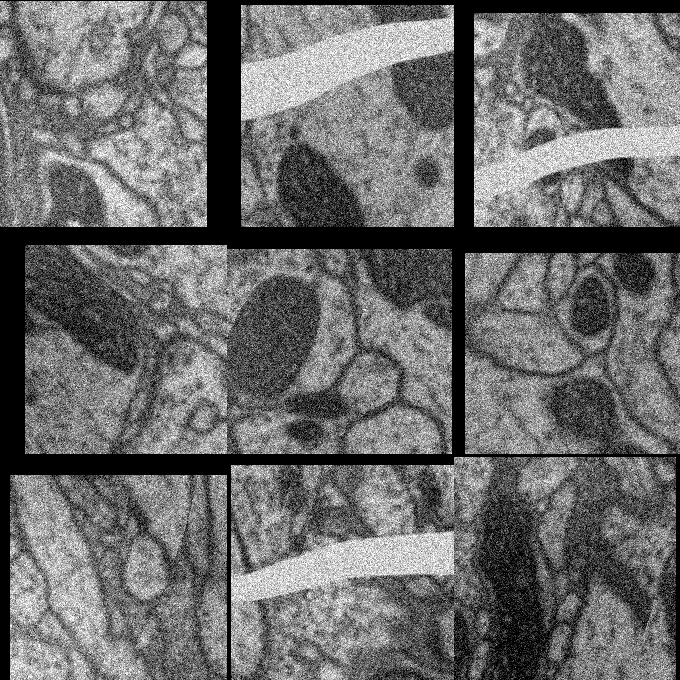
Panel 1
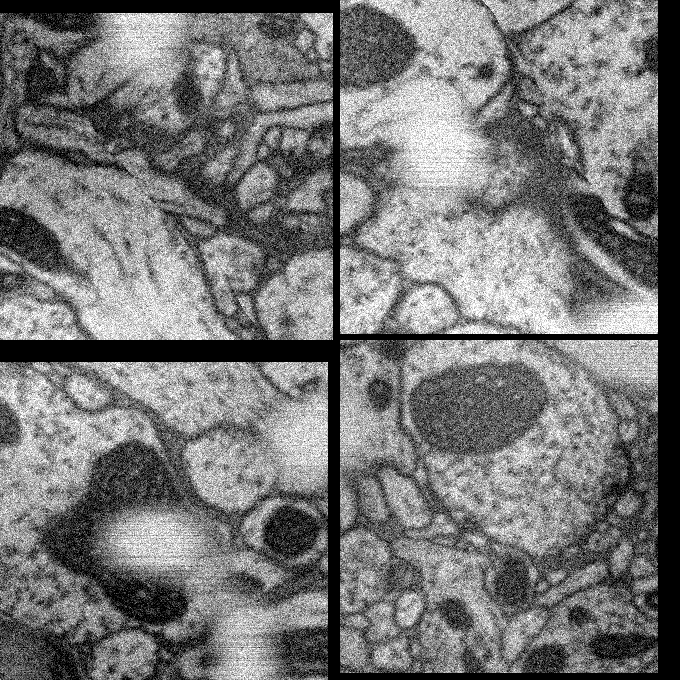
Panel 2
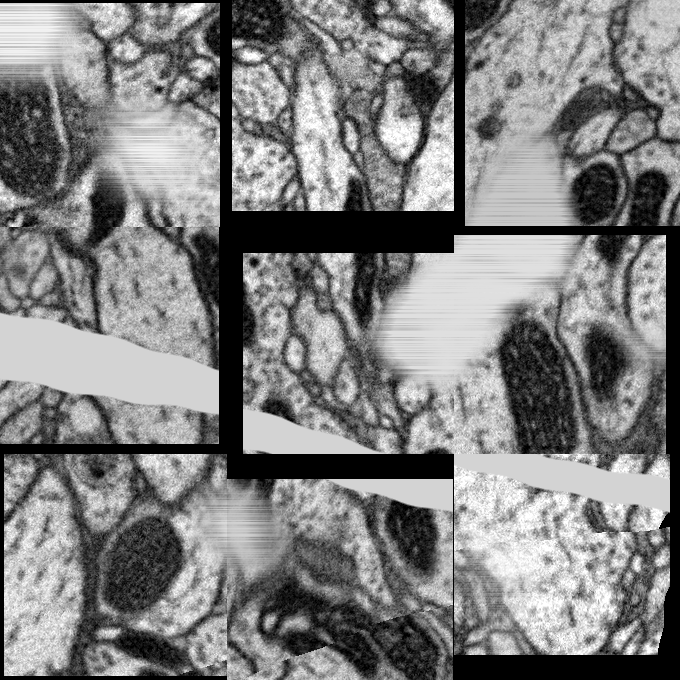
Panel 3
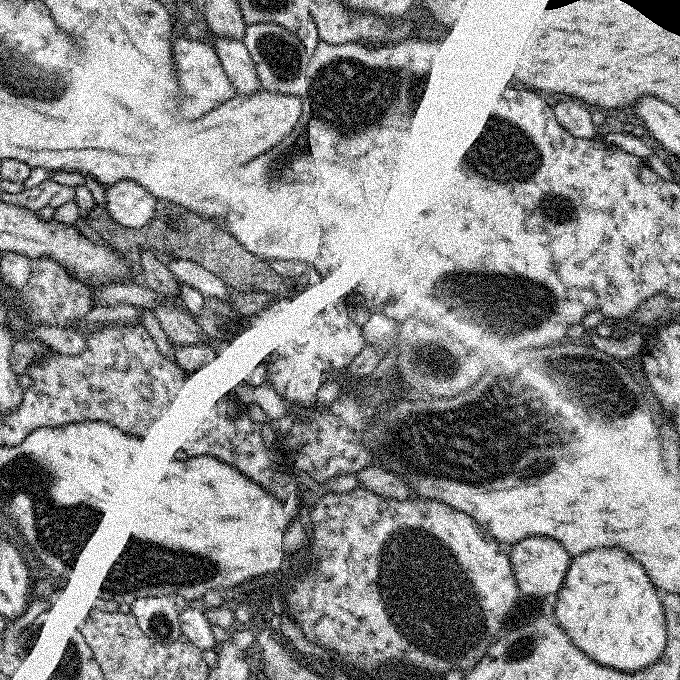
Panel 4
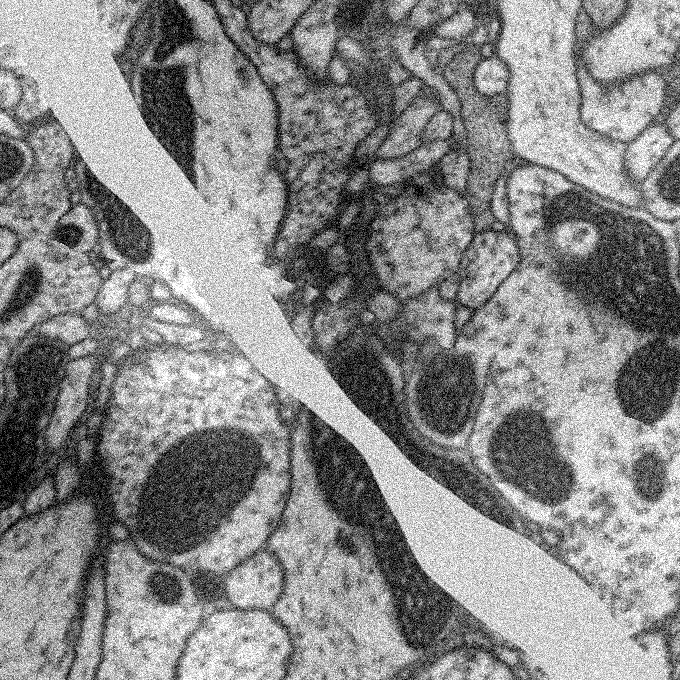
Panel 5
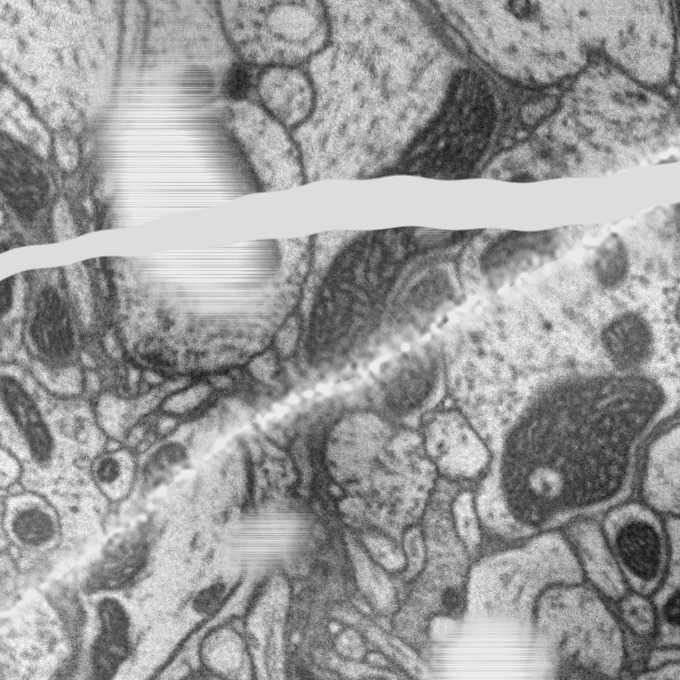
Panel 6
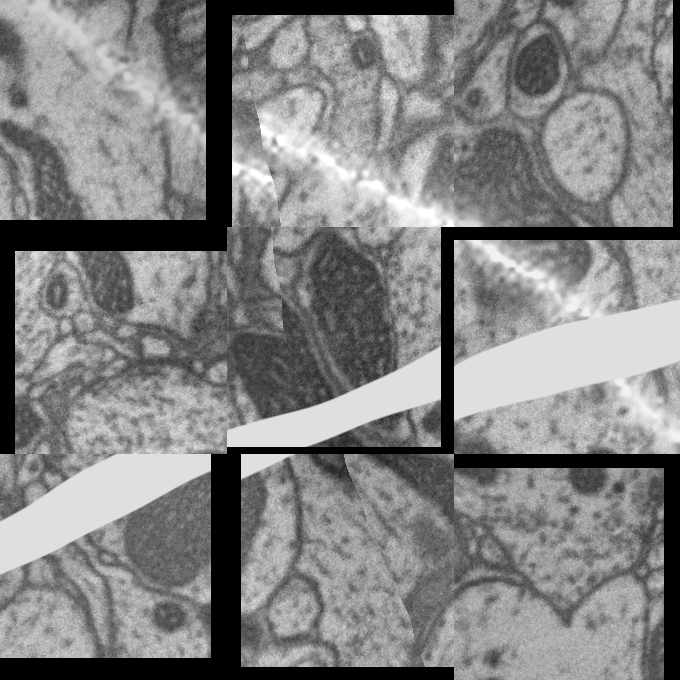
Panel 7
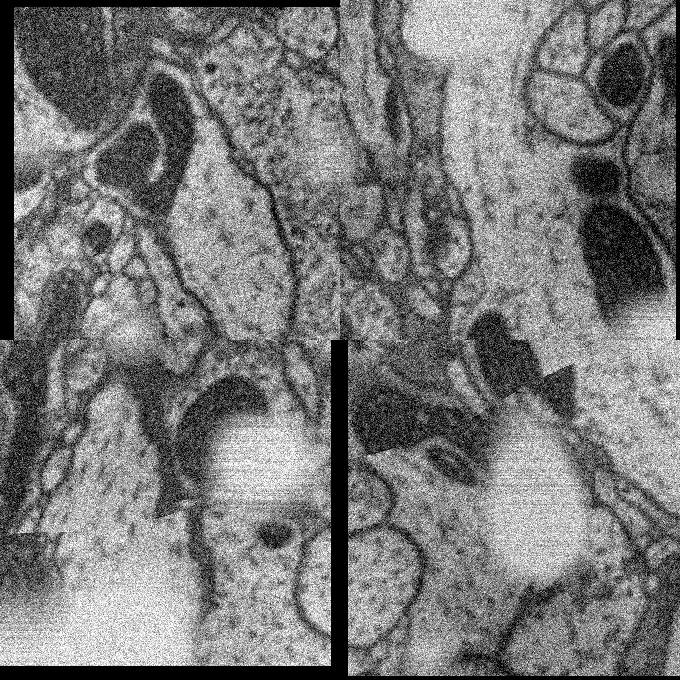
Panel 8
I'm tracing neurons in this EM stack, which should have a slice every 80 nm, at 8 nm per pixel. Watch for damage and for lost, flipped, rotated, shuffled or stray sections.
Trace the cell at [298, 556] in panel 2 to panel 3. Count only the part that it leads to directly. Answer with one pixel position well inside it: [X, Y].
[592, 188]

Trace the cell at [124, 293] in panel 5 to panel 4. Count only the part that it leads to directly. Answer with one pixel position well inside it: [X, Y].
[195, 625]

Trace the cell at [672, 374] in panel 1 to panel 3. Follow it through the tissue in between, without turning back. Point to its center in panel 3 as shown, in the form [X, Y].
[659, 280]

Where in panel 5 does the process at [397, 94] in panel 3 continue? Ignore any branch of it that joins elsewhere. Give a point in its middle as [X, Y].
[492, 77]

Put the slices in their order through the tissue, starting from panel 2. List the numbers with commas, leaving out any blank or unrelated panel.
2, 7, 6, 5, 4, 1, 8, 3

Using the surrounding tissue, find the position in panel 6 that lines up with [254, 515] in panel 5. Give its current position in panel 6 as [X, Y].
[275, 163]

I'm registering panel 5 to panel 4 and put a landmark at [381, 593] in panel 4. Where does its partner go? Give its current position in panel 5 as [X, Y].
[187, 439]

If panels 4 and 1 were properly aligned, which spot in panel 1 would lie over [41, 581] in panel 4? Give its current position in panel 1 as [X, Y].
[493, 56]

